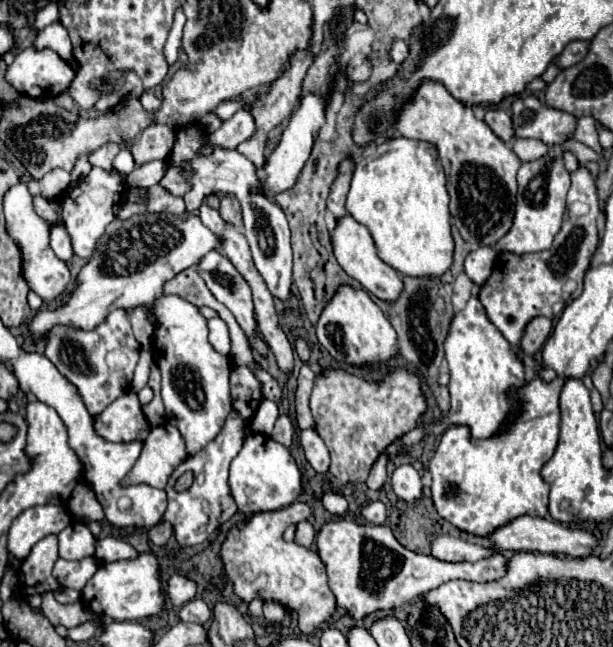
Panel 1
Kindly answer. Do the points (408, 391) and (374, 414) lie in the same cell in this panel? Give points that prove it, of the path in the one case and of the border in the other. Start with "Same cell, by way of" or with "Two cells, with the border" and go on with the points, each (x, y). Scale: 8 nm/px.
Same cell, by way of (392, 409)

